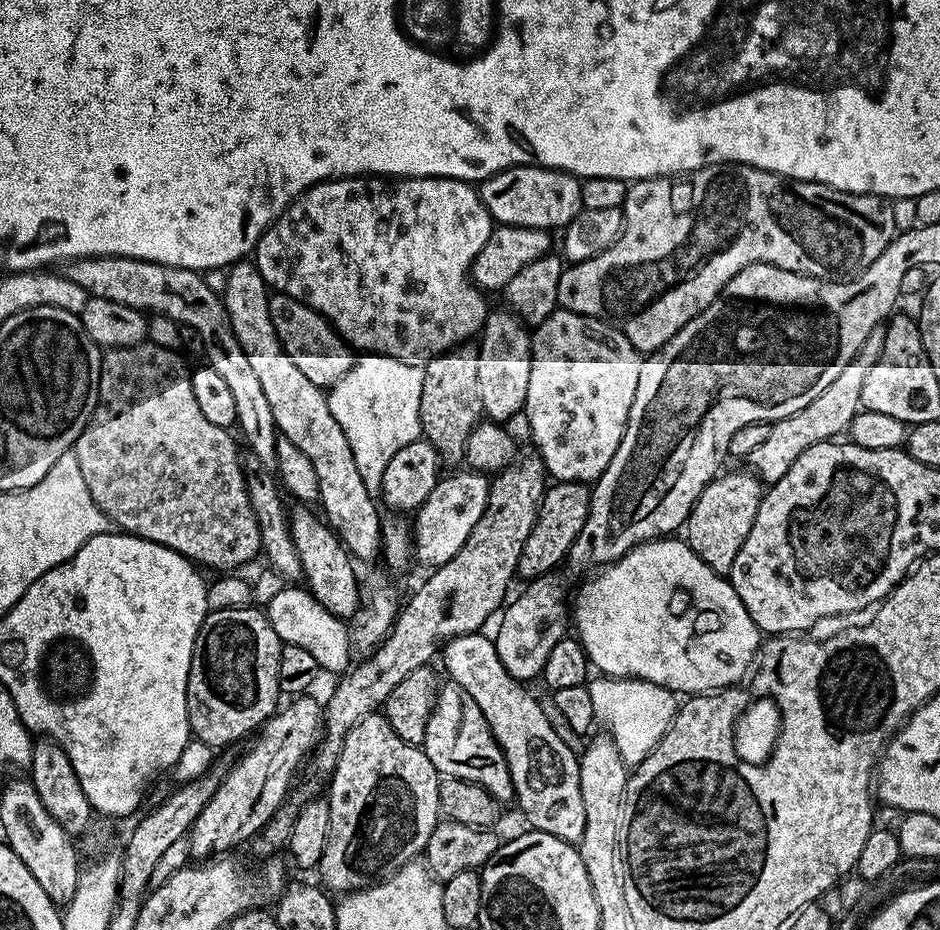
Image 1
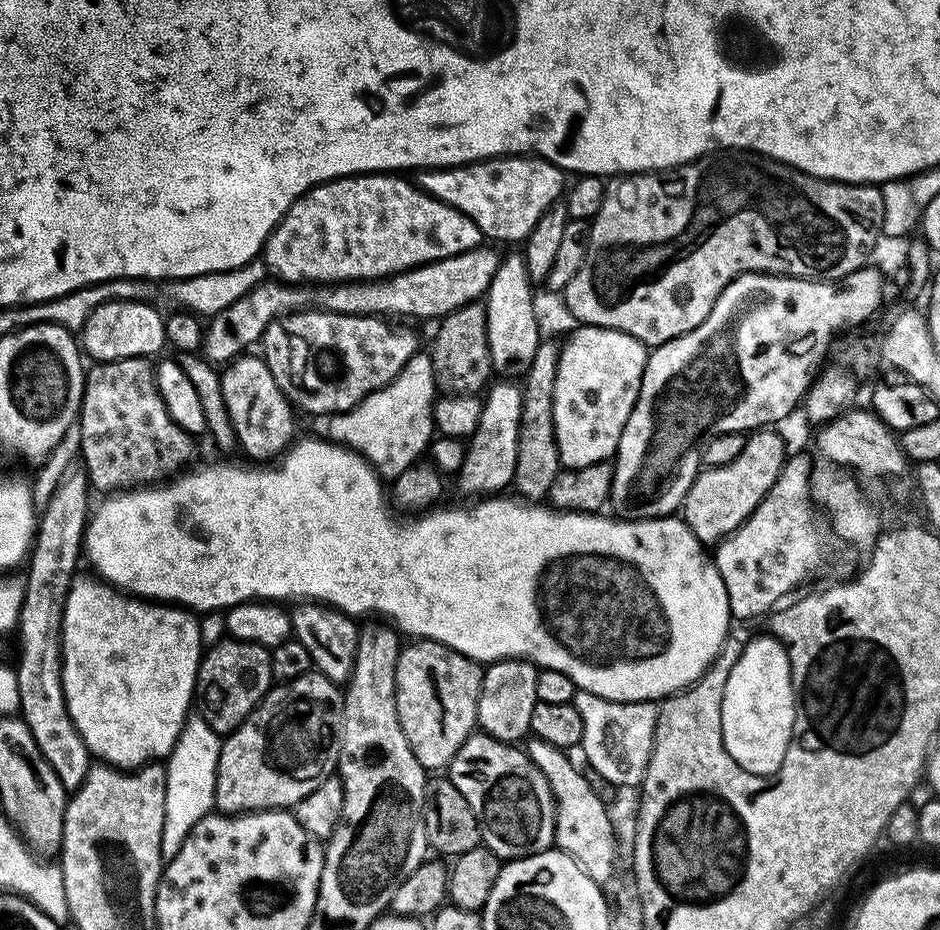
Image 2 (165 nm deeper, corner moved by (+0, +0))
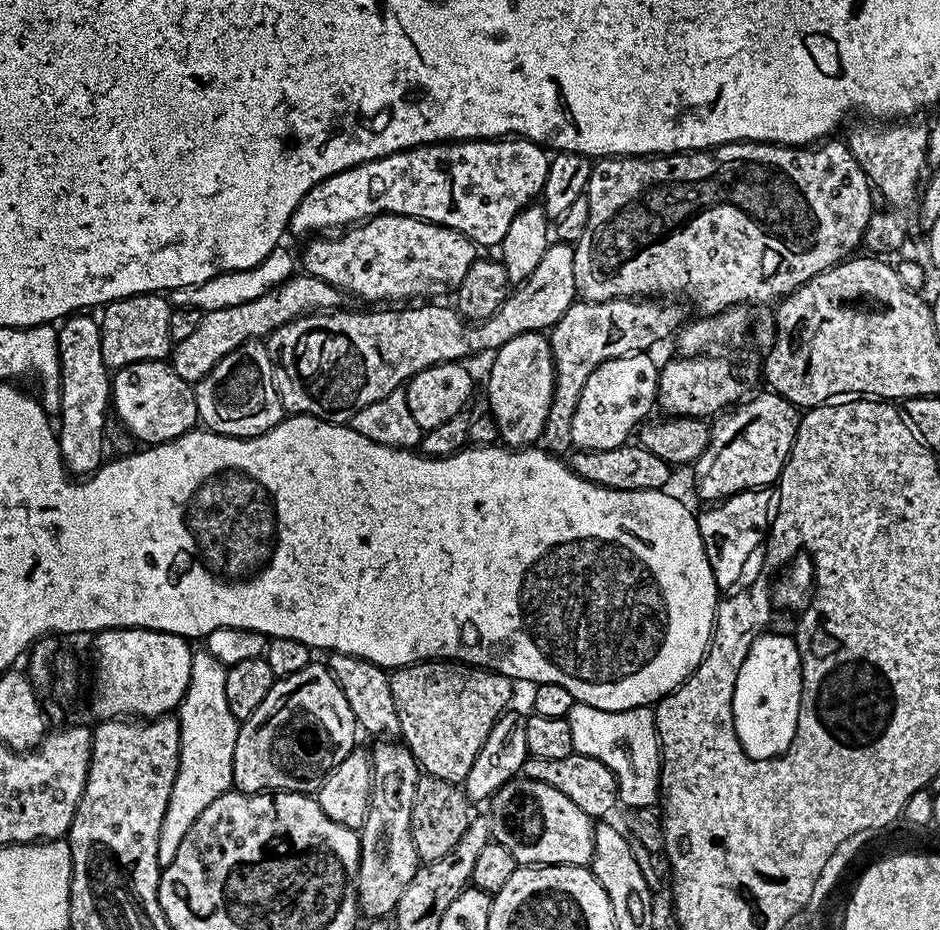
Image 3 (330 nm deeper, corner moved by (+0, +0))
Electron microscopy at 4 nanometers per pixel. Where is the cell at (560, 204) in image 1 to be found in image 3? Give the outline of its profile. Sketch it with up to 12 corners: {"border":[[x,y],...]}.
{"border":[[523,138],[406,148],[315,184],[290,232],[398,214],[499,246],[544,189]]}

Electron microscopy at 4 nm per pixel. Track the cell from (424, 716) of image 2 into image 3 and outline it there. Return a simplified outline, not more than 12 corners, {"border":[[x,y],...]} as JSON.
{"border":[[421,660],[395,669],[399,735],[427,775],[460,784],[513,680]]}

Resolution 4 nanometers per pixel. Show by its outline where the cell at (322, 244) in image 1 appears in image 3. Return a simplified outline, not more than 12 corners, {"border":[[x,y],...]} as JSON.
{"border":[[371,216],[305,244],[303,271],[364,300],[460,284],[458,230]]}

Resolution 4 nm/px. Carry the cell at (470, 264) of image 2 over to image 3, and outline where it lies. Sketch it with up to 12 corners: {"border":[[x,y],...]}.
{"border":[[293,274],[222,310],[170,353],[195,386],[226,354],[298,316],[343,309],[346,293]]}

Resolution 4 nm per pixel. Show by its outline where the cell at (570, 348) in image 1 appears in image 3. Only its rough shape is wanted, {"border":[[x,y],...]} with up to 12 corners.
{"border":[[602,362],[578,398],[576,448],[614,450],[649,419],[658,364]]}

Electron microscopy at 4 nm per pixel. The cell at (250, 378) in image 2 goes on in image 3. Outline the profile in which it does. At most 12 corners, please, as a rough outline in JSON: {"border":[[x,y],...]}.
{"border":[[268,345],[226,354],[194,391],[199,423],[261,436],[286,416]]}

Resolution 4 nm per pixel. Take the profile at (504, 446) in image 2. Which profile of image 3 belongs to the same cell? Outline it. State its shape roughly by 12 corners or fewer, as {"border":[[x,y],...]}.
{"border":[[549,337],[496,351],[487,411],[509,448],[535,445],[556,371]]}

